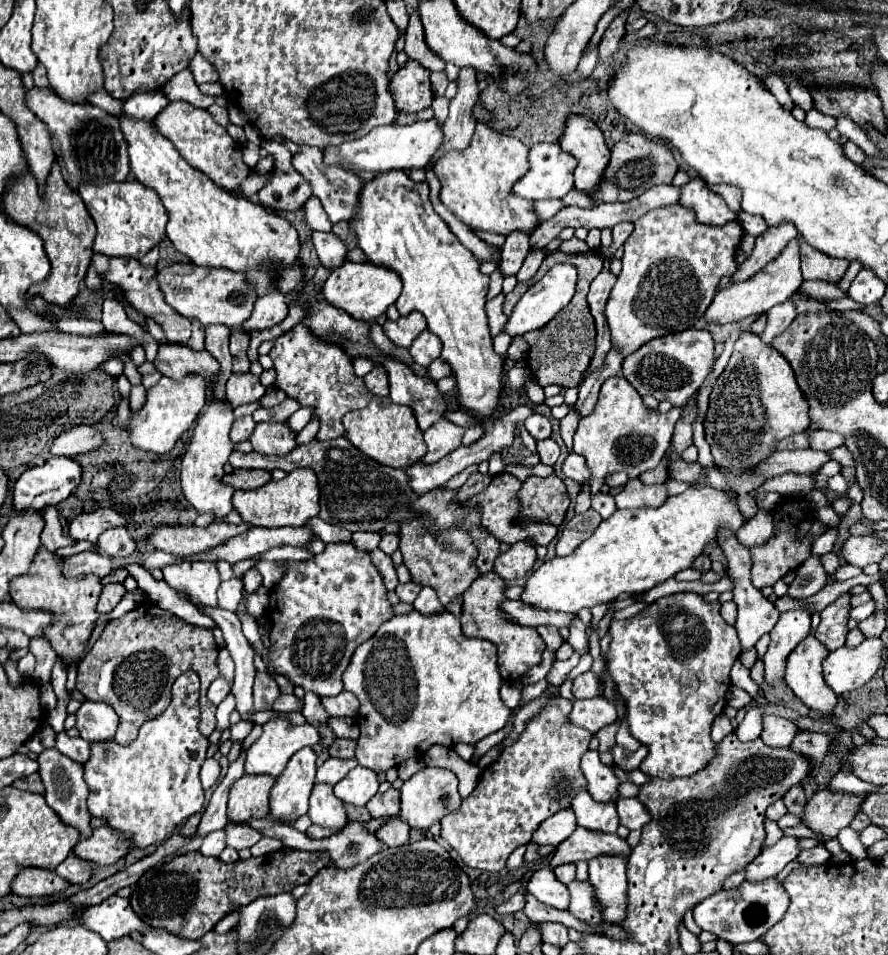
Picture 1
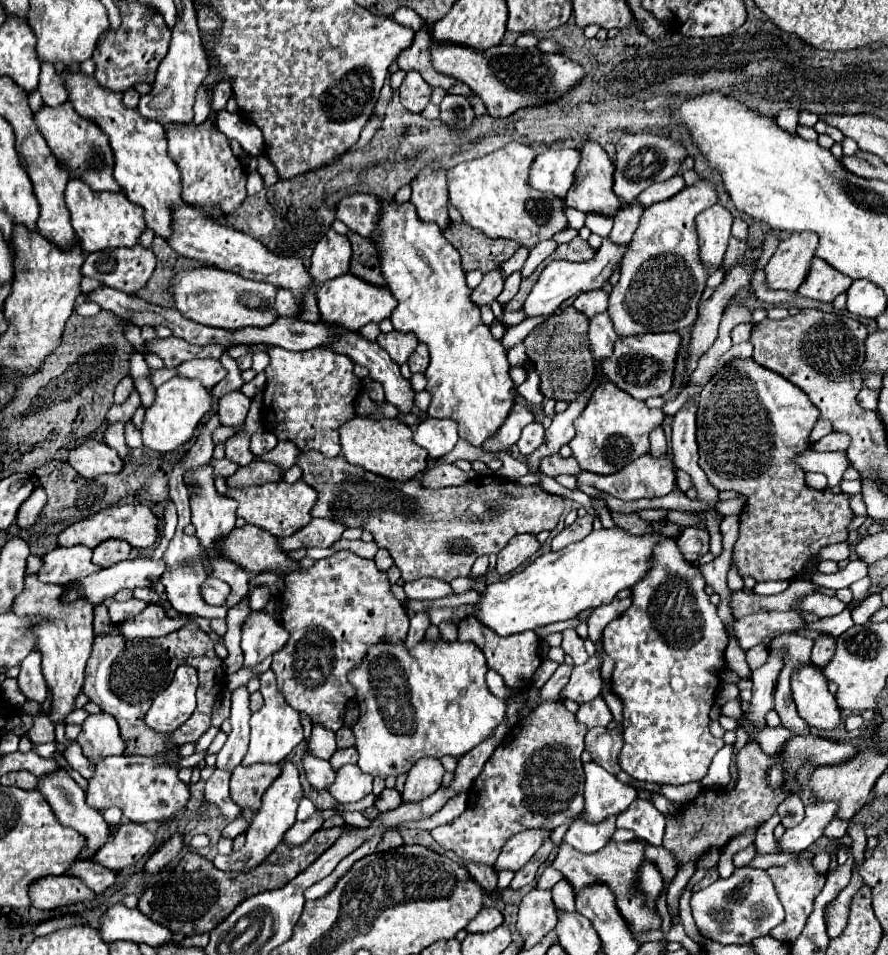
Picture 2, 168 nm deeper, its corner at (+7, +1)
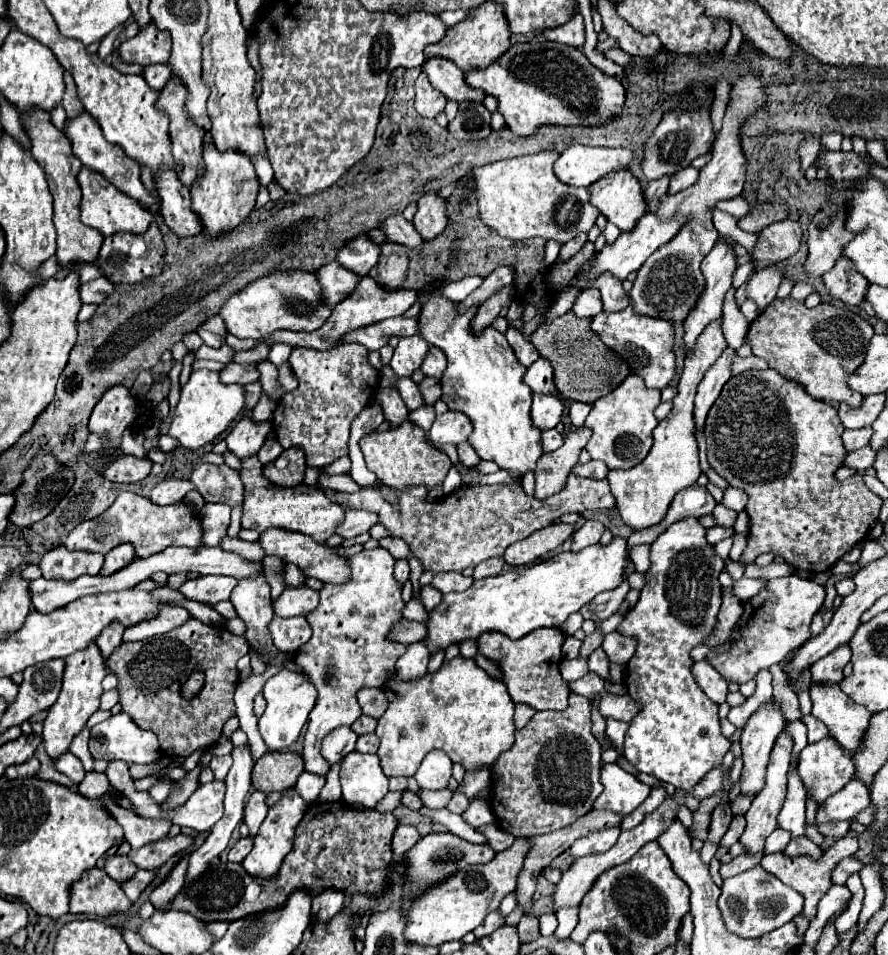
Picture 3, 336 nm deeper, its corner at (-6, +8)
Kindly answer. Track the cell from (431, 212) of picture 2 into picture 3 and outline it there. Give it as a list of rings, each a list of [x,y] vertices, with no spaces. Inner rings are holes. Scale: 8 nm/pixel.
[[[429,190],[419,198],[419,210],[413,216],[413,226],[423,240],[435,238],[447,226],[447,200],[439,190]]]

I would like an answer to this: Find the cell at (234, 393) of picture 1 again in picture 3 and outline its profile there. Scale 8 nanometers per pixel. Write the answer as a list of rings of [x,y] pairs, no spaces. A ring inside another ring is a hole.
[[[243,414],[233,424],[225,442],[227,442],[227,448],[231,452],[235,452],[239,458],[245,458],[245,456],[251,456],[251,454],[259,452],[259,448],[263,446],[265,438],[271,430],[273,430],[273,426],[271,426],[269,420],[255,422],[251,416]]]

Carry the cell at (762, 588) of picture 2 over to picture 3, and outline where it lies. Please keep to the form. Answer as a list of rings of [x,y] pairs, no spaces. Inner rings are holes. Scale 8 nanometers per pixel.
[[[741,578],[739,582],[733,584],[733,592],[737,598],[749,600],[749,598],[757,596],[765,588],[765,584],[767,584],[767,580],[761,580],[761,578]]]

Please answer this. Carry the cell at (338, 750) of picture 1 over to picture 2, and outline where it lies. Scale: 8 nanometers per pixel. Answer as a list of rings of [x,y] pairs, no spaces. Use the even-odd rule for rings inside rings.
[[[350,727],[338,729],[336,741],[338,741],[338,747],[340,747],[340,749],[342,749],[342,747],[352,747],[352,745],[354,745],[354,733],[352,733],[352,729],[350,729]]]

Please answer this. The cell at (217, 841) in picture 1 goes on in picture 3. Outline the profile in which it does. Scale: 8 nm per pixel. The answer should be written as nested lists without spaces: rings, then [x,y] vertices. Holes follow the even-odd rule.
[[[253,792],[247,800],[247,806],[245,806],[245,818],[243,822],[249,826],[249,834],[255,836],[261,822],[265,820],[267,816],[267,810],[269,810],[269,804],[267,804],[267,796],[263,792]]]

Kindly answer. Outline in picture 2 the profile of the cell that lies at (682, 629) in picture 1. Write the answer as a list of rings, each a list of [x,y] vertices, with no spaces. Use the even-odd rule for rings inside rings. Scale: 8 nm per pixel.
[[[666,537],[654,547],[650,573],[634,585],[632,605],[628,611],[610,621],[604,629],[604,651],[616,661],[612,691],[624,705],[624,747],[618,761],[622,771],[638,781],[658,785],[686,785],[690,781],[702,781],[712,757],[724,747],[724,741],[716,739],[708,729],[708,713],[720,685],[716,669],[724,665],[728,635],[716,607],[704,593],[704,587],[706,581],[698,565],[688,563],[676,545],[676,539]]]

